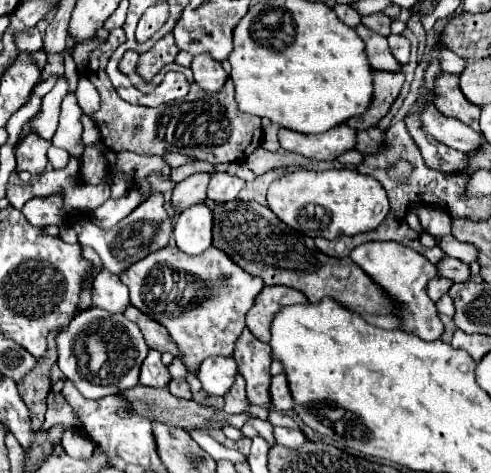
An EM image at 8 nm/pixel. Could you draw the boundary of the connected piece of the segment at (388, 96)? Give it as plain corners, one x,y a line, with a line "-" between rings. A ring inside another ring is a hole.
372,71
372,81
374,81
372,103
370,103
370,107
368,107
368,111
364,115
348,119
346,125
352,127
352,129
368,129
368,127
376,125
380,117
386,115
392,101
398,97
398,93
402,89
404,73
402,71
396,71
396,73

